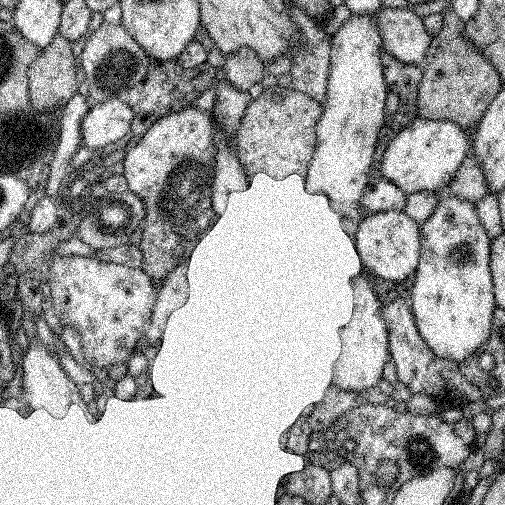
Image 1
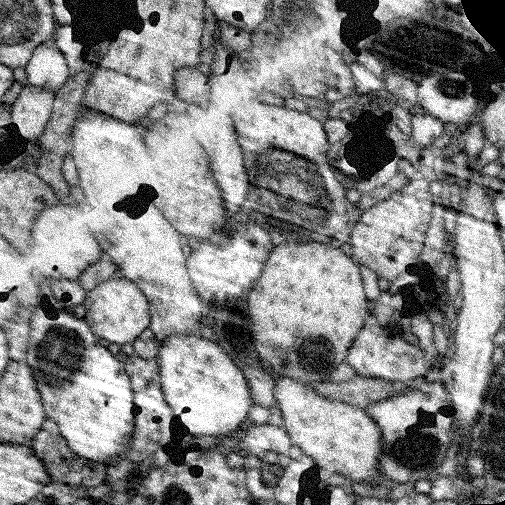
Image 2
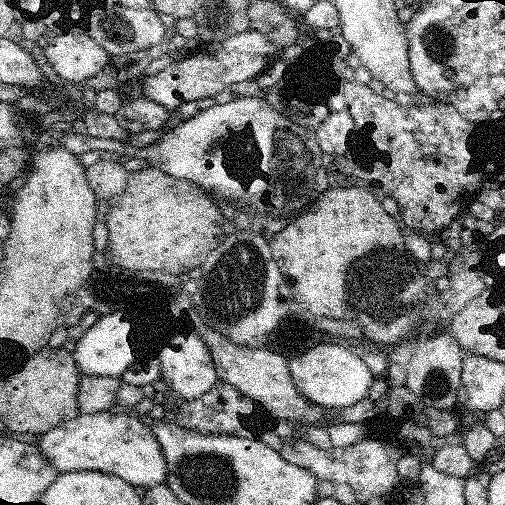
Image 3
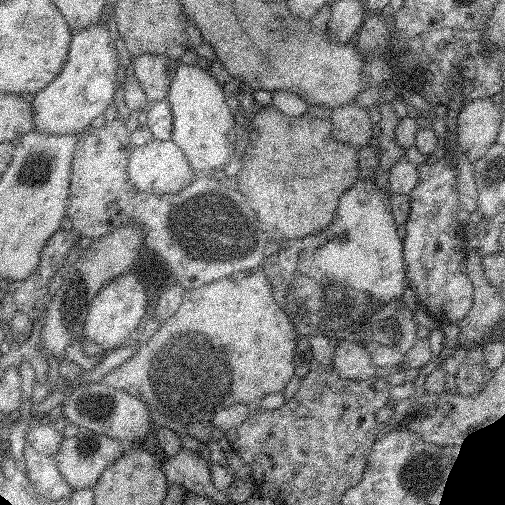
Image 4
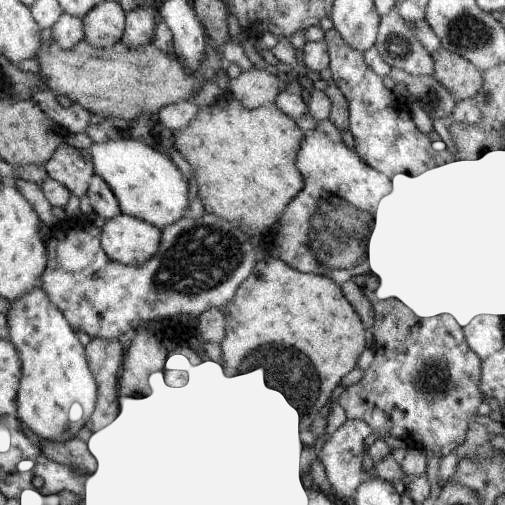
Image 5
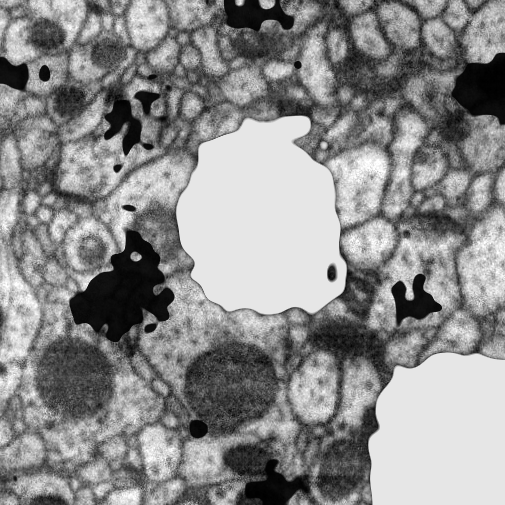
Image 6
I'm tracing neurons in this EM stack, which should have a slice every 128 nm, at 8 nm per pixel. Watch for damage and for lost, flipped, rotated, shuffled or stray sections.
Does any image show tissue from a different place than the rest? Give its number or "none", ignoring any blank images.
none

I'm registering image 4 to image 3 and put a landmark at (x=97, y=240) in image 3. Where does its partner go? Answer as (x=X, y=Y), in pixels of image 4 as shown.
(x=296, y=104)

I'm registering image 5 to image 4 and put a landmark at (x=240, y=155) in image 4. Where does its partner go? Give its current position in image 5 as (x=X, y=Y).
(x=183, y=182)

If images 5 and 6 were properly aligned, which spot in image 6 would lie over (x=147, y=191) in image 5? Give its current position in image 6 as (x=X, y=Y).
(x=357, y=191)

